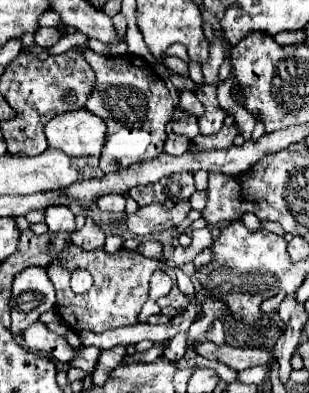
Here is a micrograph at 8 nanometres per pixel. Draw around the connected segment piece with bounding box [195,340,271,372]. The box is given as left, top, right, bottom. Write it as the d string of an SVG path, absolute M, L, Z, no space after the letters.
M209 340L197 342L195 344L195 352L205 356L207 360L215 360L221 362L233 370L245 370L249 366L257 366L257 364L269 364L271 362L271 352L265 348L235 348L235 346L217 346Z

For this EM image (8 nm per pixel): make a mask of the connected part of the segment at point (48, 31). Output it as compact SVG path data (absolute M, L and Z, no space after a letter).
M41 28L37 34L35 34L35 42L41 46L41 48L51 48L55 46L59 40L61 40L61 32L57 28Z

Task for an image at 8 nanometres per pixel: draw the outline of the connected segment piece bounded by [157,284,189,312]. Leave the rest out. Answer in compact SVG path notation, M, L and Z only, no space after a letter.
M173 284L171 292L169 292L167 296L163 296L163 298L159 298L159 300L157 300L157 304L159 304L161 308L163 308L163 306L171 306L171 308L175 308L177 312L181 312L181 310L185 310L185 308L187 308L189 298L179 290L179 286L177 286L177 284Z

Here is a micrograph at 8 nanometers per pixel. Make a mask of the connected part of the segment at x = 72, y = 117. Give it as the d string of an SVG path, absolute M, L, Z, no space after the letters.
M87 110L65 112L45 124L49 146L69 156L101 156L105 122Z

